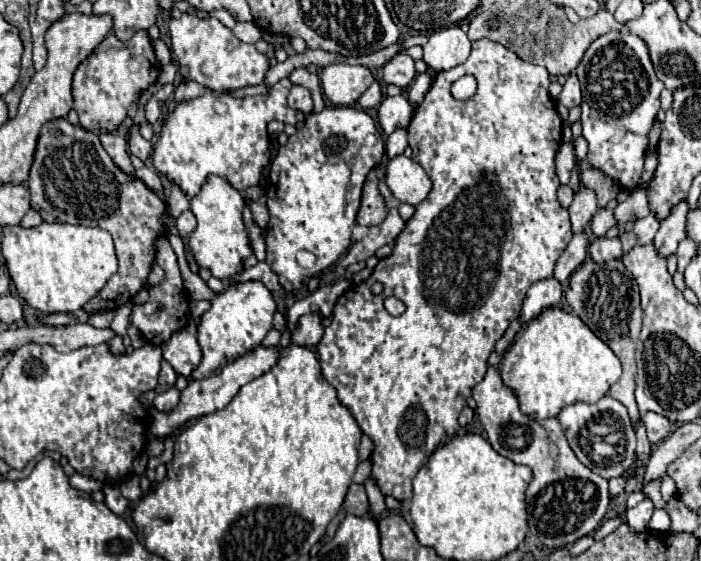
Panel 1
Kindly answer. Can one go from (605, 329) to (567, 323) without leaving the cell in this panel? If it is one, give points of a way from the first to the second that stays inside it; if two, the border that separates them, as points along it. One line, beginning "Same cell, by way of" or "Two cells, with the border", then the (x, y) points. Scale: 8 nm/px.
Two cells, with the border (569, 309), (571, 312), (579, 315), (579, 318), (595, 333), (595, 336), (603, 340), (621, 361), (621, 377), (611, 386), (608, 395)

